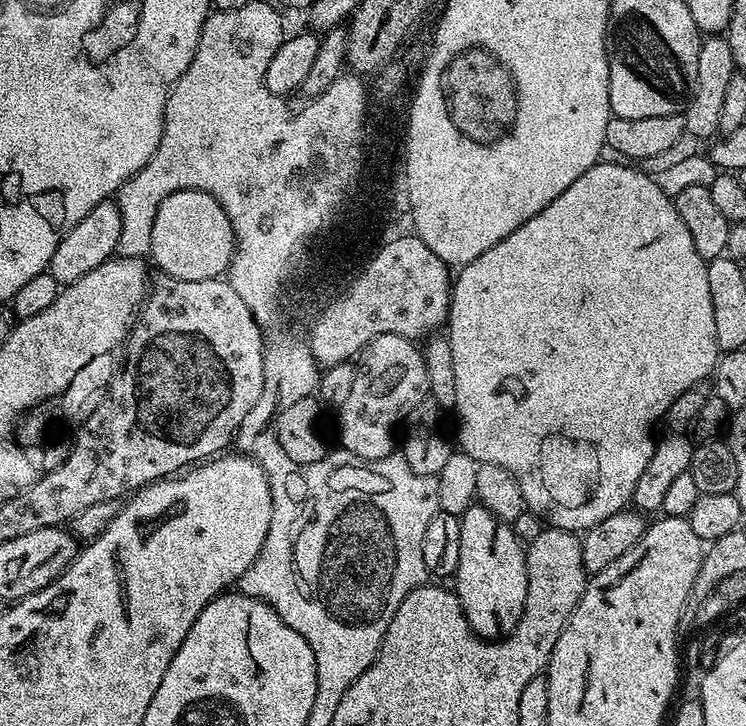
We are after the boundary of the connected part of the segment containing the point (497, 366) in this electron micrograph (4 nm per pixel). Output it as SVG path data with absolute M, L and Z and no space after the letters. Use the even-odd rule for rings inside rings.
M598 162L590 170L586 170L586 174L582 174L582 178L578 178L578 182L574 182L574 186L562 190L562 194L558 194L558 198L554 198L554 202L550 202L550 206L546 206L546 210L534 214L534 218L530 218L525 224L518 226L518 230L514 230L514 234L502 238L502 242L498 242L498 246L490 246L490 250L486 250L486 254L482 254L482 258L474 258L474 262L463 265L457 271L460 273L455 273L452 285L452 303L448 305L448 323L446 325L450 350L454 354L454 383L458 386L458 398L454 412L455 415L460 415L459 447L480 464L497 464L510 470L510 474L514 474L518 486L522 486L522 498L527 511L539 516L545 525L577 534L587 532L588 529L598 526L598 522L610 518L610 514L618 514L629 507L634 494L634 482L638 482L642 470L646 470L646 462L650 462L650 454L654 447L652 427L658 422L661 423L665 412L679 395L711 377L718 359L716 335L714 334L714 302L710 302L710 282L706 278L708 266L698 254L698 250L694 250L694 238L690 238L690 230L686 230L686 222L682 222L673 197L663 193L651 175L647 176L644 172L637 172L634 169L637 167L629 166L624 162L616 162L620 164L611 168L610 165L604 163Z

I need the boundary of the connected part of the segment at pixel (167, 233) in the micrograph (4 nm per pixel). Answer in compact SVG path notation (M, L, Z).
M194 190L175 192L161 202L148 241L152 243L150 260L160 267L163 275L179 280L215 280L223 277L236 250L236 235L226 210L222 210L210 194Z

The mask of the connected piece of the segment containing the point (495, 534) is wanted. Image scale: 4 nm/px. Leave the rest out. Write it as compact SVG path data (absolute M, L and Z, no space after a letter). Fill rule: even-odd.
M478 502L460 516L460 533L462 550L458 550L455 594L472 631L483 639L499 640L518 626L526 606L528 558L525 545L514 534L511 523L499 520Z

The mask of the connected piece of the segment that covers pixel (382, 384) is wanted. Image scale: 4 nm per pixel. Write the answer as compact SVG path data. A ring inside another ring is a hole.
M382 334L368 343L358 360L354 387L344 404L339 405L340 412L340 444L346 452L353 452L363 460L377 460L393 455L392 427L396 423L407 421L408 415L429 395L424 353L413 341L405 336Z

